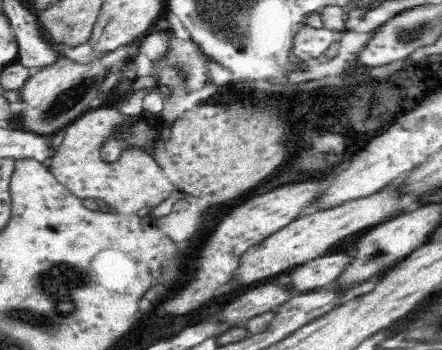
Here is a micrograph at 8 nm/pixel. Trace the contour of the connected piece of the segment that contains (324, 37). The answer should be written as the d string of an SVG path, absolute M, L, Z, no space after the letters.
M301 24L297 27L292 48L297 57L300 57L306 63L307 60L317 59L322 53L325 53L331 43L337 41L339 37L340 33L330 29L315 29Z

